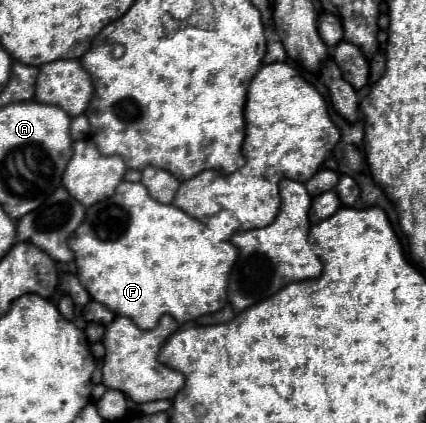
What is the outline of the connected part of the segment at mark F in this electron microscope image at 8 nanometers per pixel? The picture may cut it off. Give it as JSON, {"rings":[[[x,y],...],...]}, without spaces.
{"rings":[[[122,181],[112,199],[88,207],[84,223],[70,239],[76,253],[78,279],[94,301],[106,305],[116,315],[130,317],[140,329],[154,329],[162,315],[172,315],[178,323],[194,321],[200,315],[214,313],[226,305],[226,287],[230,269],[238,257],[236,247],[214,241],[210,229],[186,215],[174,205],[158,203],[142,183]]]}

